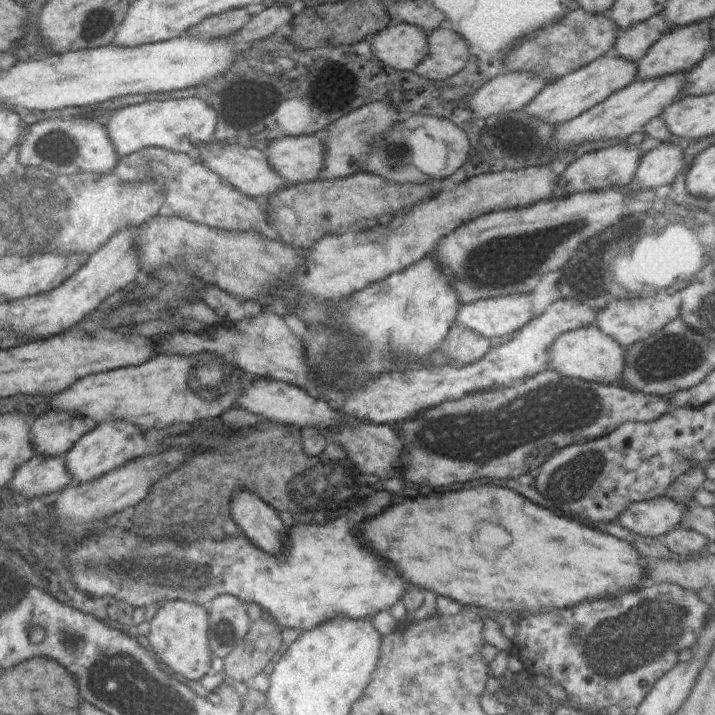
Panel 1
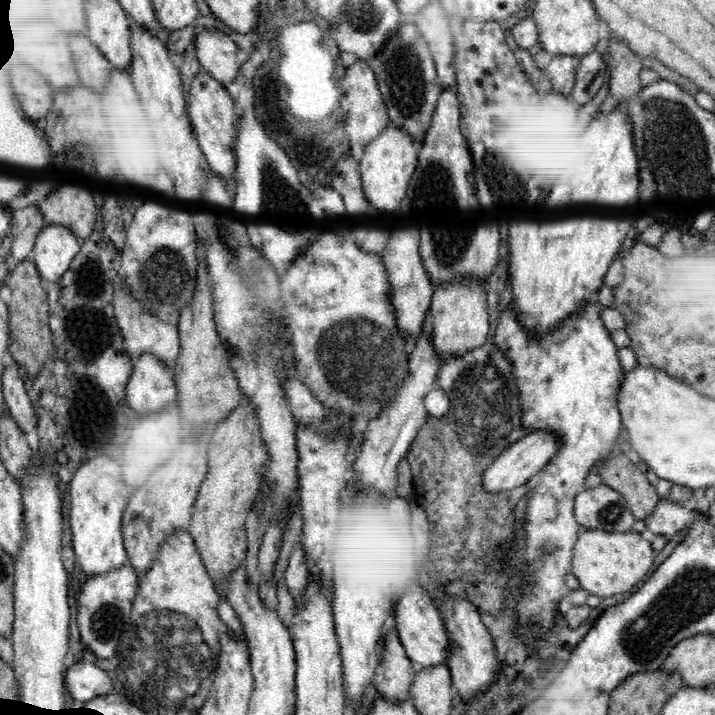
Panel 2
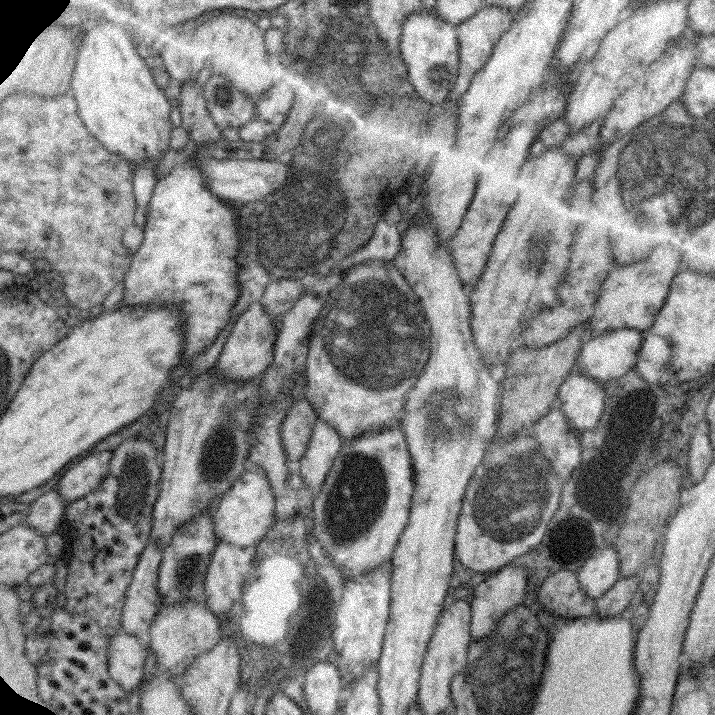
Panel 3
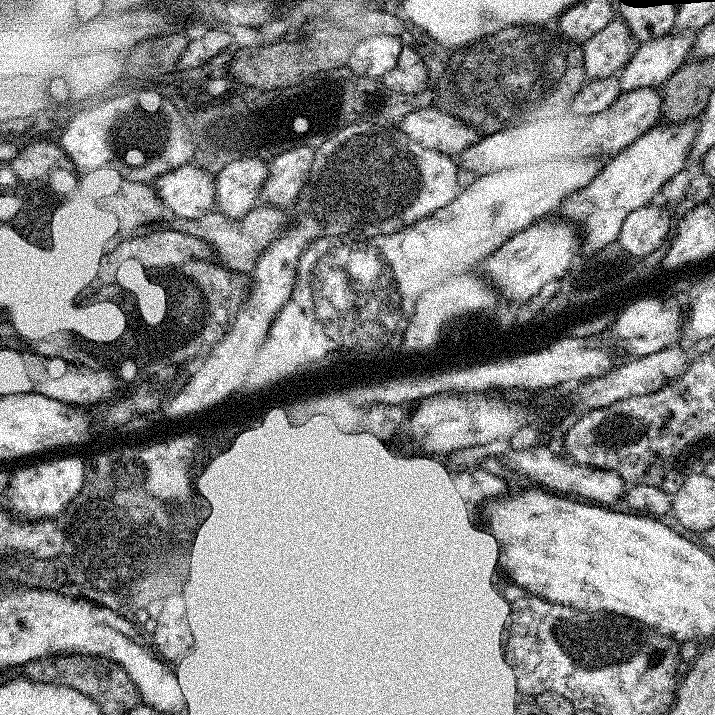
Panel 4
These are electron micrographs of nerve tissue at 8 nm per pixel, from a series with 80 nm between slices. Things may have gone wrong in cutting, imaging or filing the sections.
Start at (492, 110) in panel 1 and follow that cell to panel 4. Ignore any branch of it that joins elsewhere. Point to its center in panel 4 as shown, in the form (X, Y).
(432, 128)

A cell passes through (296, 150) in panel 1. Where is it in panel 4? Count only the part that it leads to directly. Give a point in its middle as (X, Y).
(237, 187)

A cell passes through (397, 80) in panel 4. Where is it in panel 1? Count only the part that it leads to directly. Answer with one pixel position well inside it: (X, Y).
(448, 53)

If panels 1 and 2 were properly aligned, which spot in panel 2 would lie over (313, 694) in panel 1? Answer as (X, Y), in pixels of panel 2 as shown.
(685, 433)

